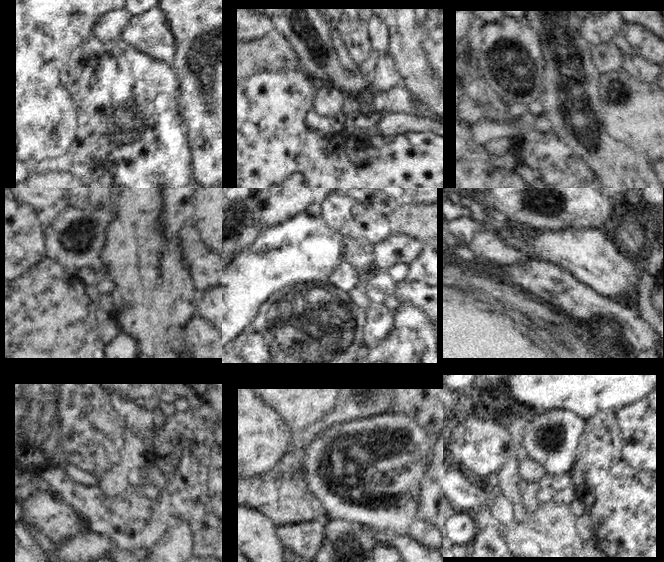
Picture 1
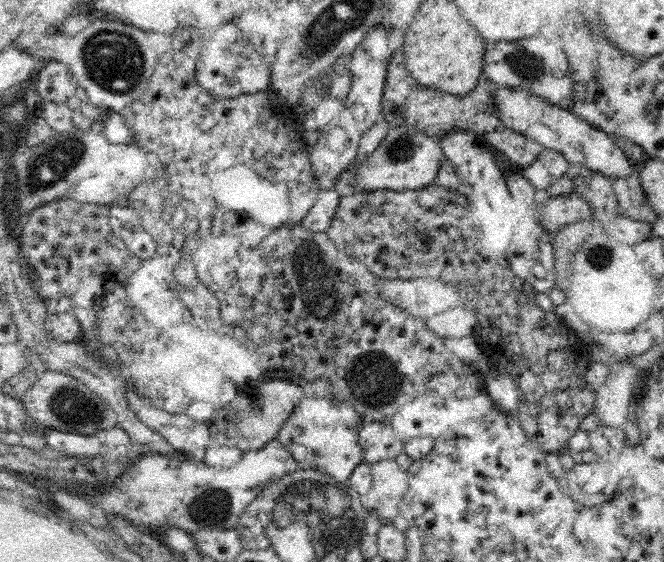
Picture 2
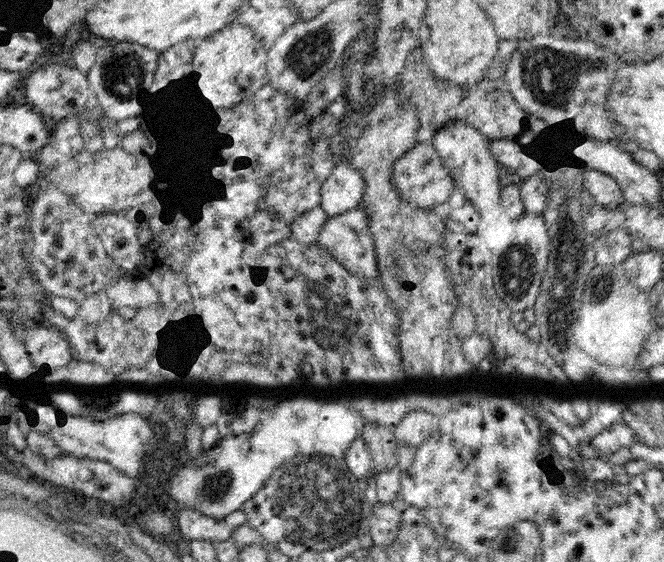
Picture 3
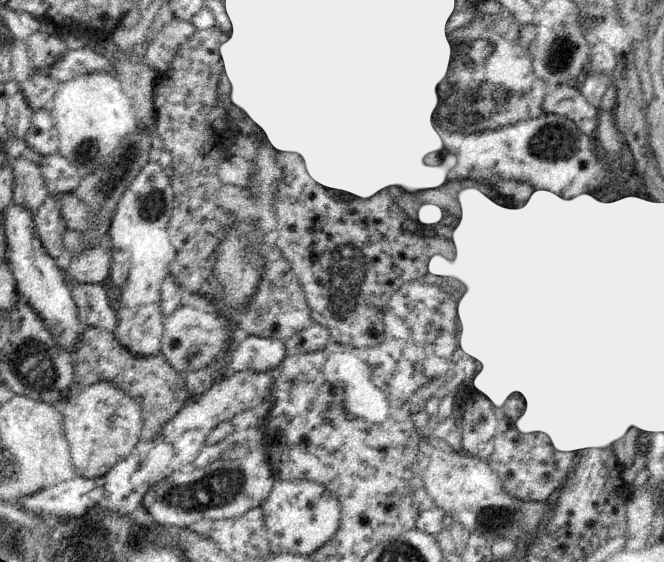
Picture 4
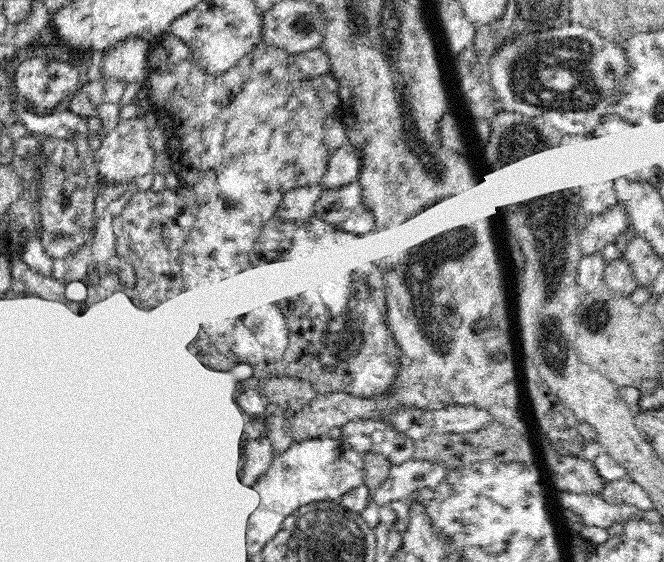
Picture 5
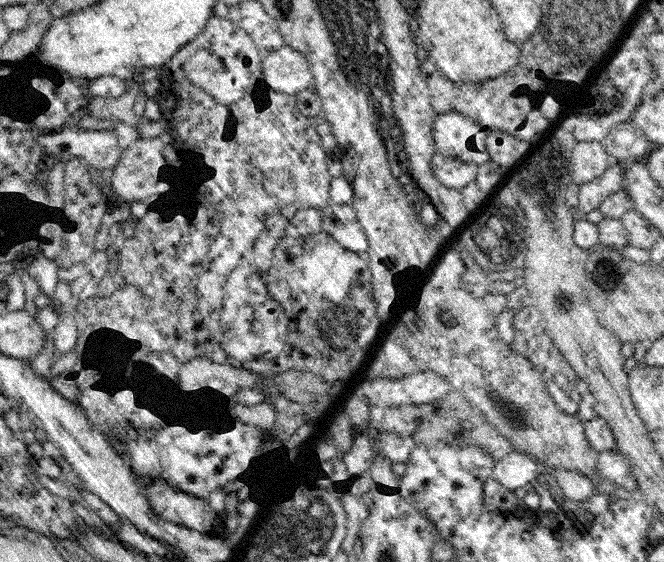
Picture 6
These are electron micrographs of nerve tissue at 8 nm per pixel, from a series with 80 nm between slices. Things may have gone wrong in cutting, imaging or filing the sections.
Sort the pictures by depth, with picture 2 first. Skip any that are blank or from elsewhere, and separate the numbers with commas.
2, 4, 3, 1, 5, 6

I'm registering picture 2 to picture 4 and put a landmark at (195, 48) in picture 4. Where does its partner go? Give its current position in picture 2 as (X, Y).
(573, 410)

